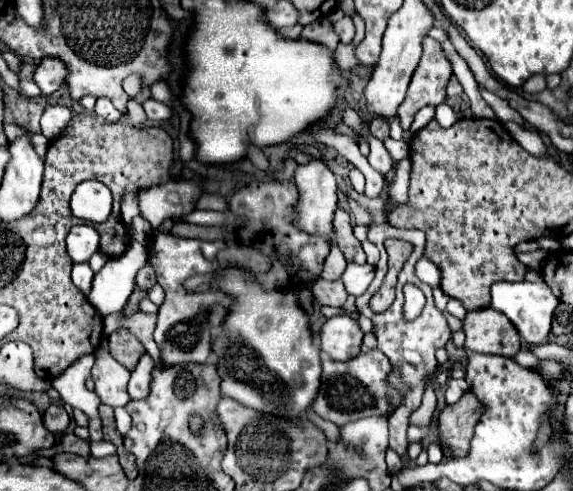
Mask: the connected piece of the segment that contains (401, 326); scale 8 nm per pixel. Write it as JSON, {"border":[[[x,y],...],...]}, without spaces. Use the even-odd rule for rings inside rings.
{"border":[[[382,223],[382,225],[370,225],[370,233],[368,233],[368,239],[378,247],[380,250],[380,259],[375,266],[375,277],[372,283],[369,285],[368,291],[364,295],[360,295],[356,299],[356,307],[358,307],[358,313],[366,315],[372,319],[374,323],[374,335],[378,339],[378,349],[390,359],[390,363],[394,365],[392,367],[392,383],[400,383],[400,387],[404,387],[404,403],[390,415],[388,419],[388,431],[390,431],[390,449],[394,449],[398,455],[404,455],[406,449],[408,449],[408,441],[406,441],[406,429],[408,429],[408,417],[414,409],[420,407],[422,403],[422,393],[426,389],[426,379],[432,379],[436,369],[438,369],[438,361],[434,357],[434,351],[438,347],[444,347],[446,341],[450,339],[452,331],[448,327],[448,321],[444,319],[444,315],[434,307],[434,299],[432,299],[432,289],[422,283],[416,275],[414,275],[414,263],[424,255],[424,233],[422,231],[416,231],[416,229],[396,229],[388,223]],[[386,239],[402,239],[402,241],[408,241],[412,243],[412,255],[410,259],[404,263],[404,269],[398,277],[398,285],[396,285],[396,299],[394,303],[384,311],[384,313],[374,313],[370,309],[370,299],[375,292],[380,288],[381,283],[387,273],[387,252],[385,250],[384,242]],[[404,283],[414,283],[418,285],[422,291],[426,291],[426,307],[422,311],[422,315],[416,319],[416,321],[404,321],[402,319],[402,303],[404,303],[404,297],[402,297],[402,287]]]}

